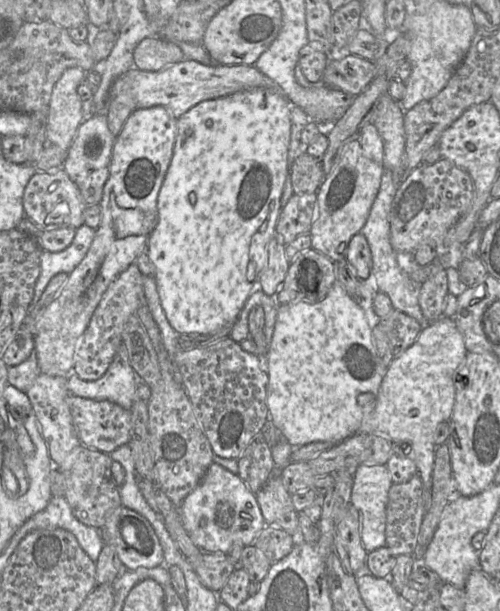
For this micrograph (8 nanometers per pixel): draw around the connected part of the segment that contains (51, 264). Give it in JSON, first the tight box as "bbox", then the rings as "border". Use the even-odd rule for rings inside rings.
{"bbox":[29,224,96,311],"border":[[[82,224],[76,229],[72,243],[60,252],[42,251],[40,256],[40,275],[36,281],[29,311],[40,300],[50,280],[59,273],[70,274],[86,256],[96,230]]]}

